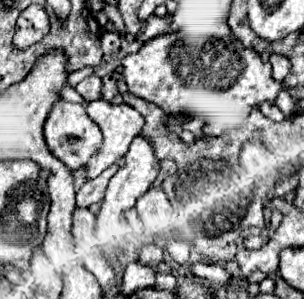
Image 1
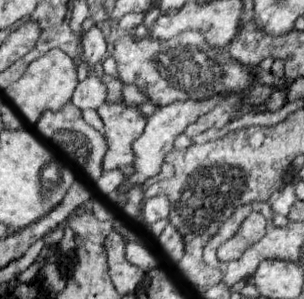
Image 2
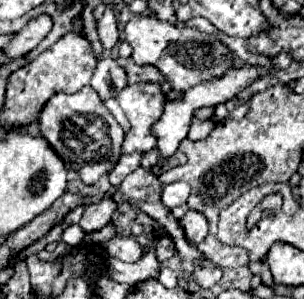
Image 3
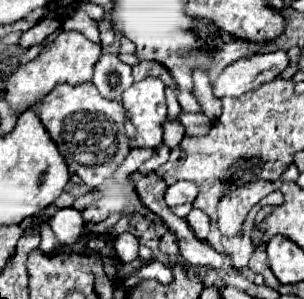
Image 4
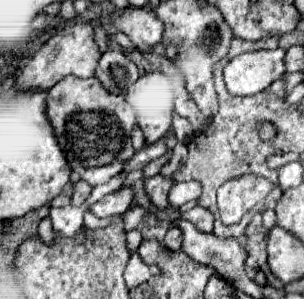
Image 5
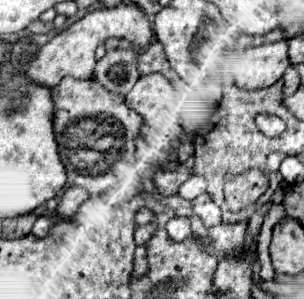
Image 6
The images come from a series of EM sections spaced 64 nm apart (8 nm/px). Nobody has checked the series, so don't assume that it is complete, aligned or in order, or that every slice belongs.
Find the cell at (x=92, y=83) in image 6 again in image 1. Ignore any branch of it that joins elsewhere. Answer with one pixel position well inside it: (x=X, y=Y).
(x=69, y=133)

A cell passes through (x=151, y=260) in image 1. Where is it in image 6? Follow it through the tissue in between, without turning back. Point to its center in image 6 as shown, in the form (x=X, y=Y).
(x=180, y=228)

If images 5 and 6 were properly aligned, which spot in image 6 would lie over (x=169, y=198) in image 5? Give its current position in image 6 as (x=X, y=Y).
(x=173, y=194)

